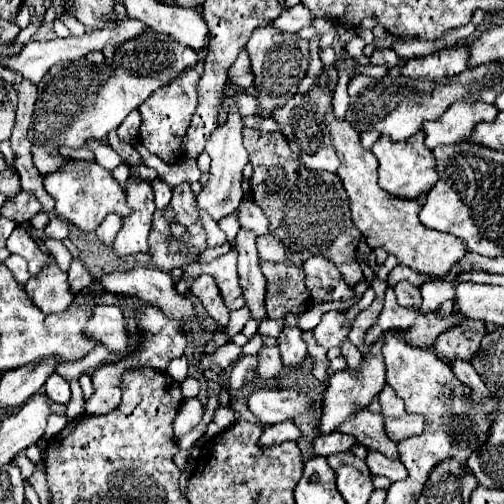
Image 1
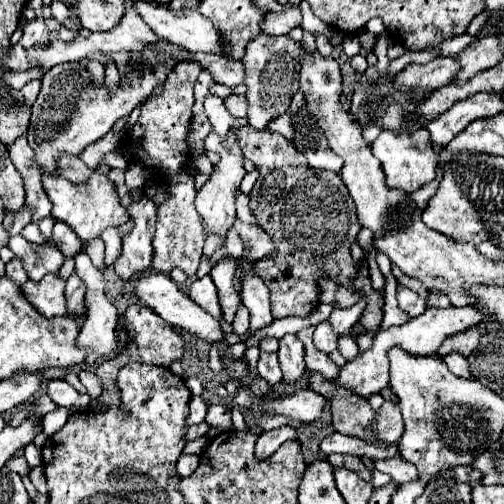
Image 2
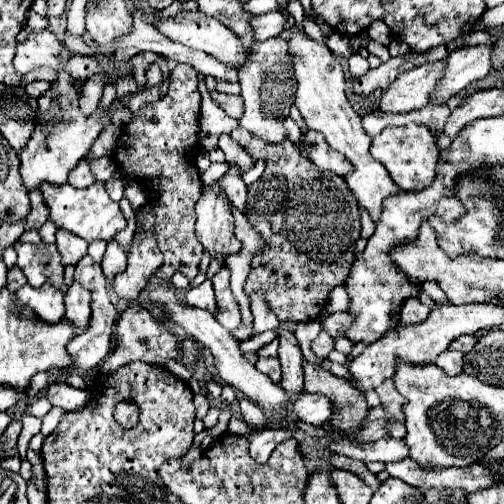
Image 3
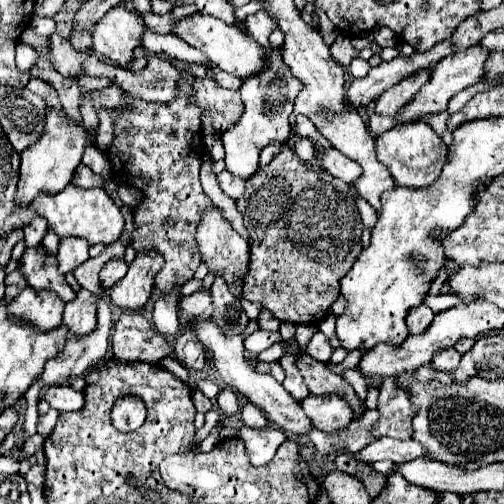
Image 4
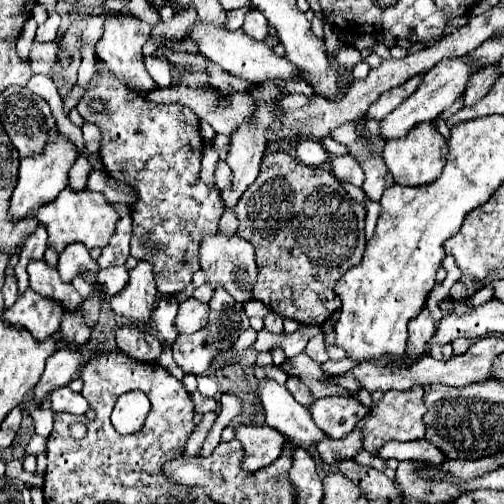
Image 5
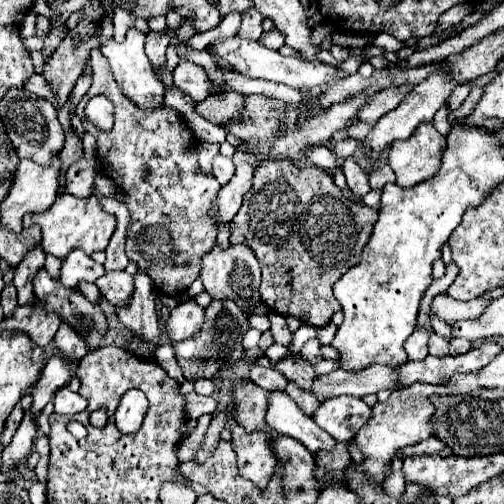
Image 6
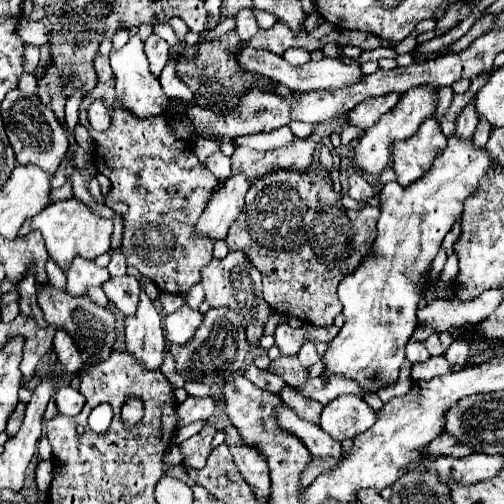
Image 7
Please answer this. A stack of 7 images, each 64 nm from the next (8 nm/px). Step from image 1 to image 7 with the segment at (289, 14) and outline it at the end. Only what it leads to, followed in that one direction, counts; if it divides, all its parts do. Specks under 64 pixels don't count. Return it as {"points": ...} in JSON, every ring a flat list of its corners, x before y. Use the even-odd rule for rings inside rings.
{"points":[[240,10,236,14,236,32,238,32,240,40,244,40,244,42,250,40,258,30,260,28,256,26,256,18,254,18,254,14,250,10]]}

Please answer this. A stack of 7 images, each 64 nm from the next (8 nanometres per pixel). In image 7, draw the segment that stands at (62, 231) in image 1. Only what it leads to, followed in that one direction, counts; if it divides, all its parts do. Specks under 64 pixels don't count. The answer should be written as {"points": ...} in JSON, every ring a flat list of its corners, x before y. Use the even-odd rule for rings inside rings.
{"points":[[76,258,72,262,72,268,66,272,68,278,68,294,70,296,86,296,90,286,102,286,106,280,110,280,108,270,98,268,92,260]]}

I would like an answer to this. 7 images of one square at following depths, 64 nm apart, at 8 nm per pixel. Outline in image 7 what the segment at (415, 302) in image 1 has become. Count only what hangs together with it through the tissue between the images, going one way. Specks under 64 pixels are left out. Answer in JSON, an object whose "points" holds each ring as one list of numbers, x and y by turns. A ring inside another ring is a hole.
{"points":[[410,342,410,344,406,346,406,358,408,358,412,364,422,364,422,362,426,362,426,360,430,358,430,354,428,354,428,350,424,348,422,342]]}

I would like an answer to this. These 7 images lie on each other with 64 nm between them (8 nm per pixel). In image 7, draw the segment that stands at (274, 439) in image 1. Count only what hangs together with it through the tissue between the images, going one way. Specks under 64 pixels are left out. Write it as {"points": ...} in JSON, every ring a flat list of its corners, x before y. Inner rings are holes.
{"points":[[232,424,224,428,224,434,226,434,224,442,228,444,228,450,234,456,234,462,242,478,252,488,254,496,266,502,270,498,270,472,266,460,258,456,254,448,246,448,246,444,240,440,240,434,236,434,236,428,232,428]]}

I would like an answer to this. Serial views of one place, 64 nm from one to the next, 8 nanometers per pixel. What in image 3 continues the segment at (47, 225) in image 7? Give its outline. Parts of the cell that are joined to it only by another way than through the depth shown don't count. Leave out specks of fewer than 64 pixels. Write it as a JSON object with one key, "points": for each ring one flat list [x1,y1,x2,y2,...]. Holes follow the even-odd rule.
{"points":[[102,182,92,184,90,188,74,188,70,184,64,184,64,188,52,188,52,184,40,186,44,204,48,206,48,220,56,224,56,228,68,230,76,236,82,236,84,240,114,240,114,236,126,228,126,218,122,216,116,202,110,200,106,188]]}

